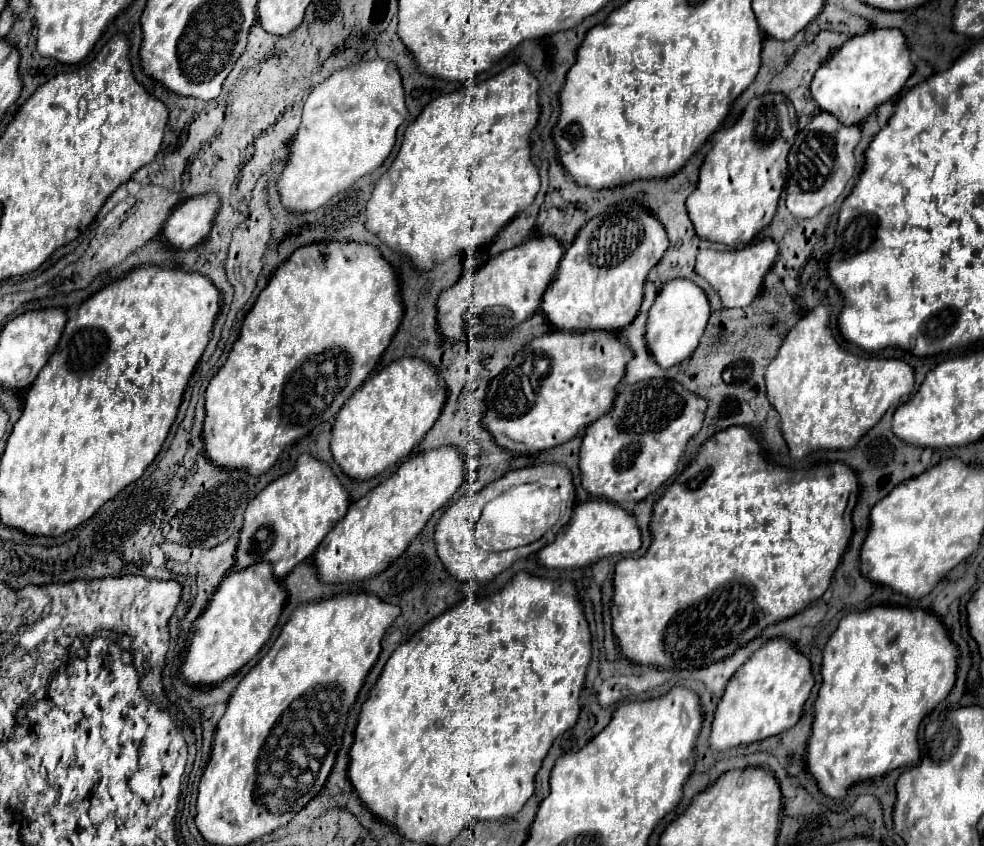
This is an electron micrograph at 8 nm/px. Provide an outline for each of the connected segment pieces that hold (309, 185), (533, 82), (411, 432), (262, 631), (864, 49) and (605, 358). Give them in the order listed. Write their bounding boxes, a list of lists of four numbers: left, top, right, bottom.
[[277,58,409,212],[367,62,539,270],[331,358,447,480],[181,562,287,684],[811,28,915,124],[481,330,633,456]]

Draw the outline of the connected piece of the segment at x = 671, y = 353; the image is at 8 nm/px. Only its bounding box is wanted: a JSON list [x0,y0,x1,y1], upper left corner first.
[645,278,711,368]

